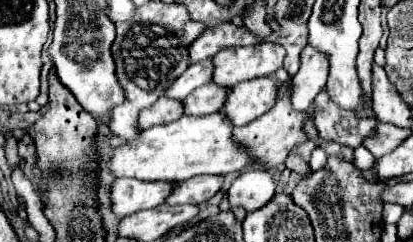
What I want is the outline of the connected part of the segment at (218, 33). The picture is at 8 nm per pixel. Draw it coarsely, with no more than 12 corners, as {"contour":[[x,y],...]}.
{"contour":[[235,24],[205,28],[189,46],[189,58],[201,62],[227,46],[263,42]]}

